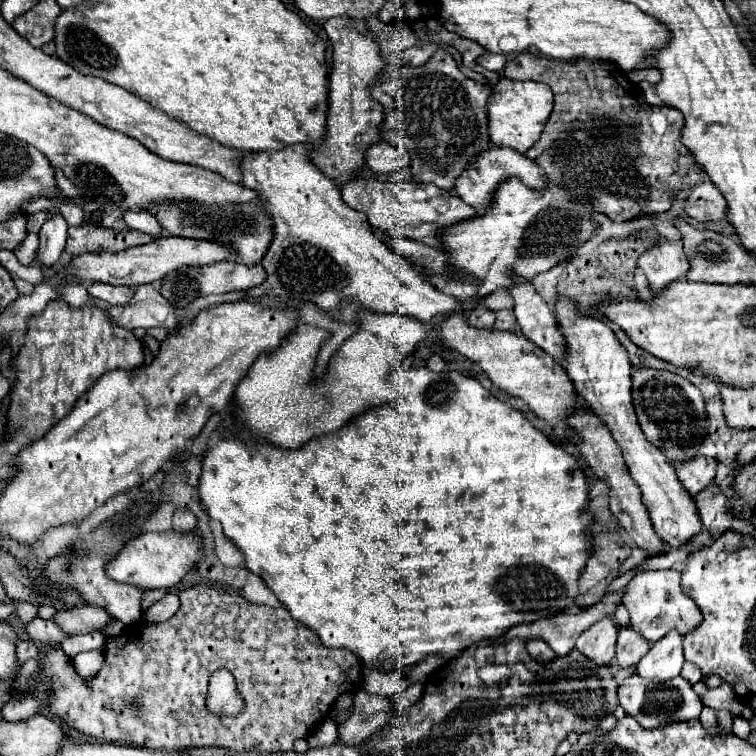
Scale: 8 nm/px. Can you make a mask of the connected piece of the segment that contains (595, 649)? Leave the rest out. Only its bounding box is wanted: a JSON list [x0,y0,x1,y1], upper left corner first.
[576,616,618,666]

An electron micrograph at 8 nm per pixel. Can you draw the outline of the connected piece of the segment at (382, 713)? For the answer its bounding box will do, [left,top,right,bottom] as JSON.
[338,690,394,746]

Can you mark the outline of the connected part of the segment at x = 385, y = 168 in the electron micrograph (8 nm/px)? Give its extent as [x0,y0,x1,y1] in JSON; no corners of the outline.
[366,142,410,174]

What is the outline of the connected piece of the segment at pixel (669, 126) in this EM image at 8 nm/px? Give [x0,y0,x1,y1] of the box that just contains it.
[504,52,704,222]

